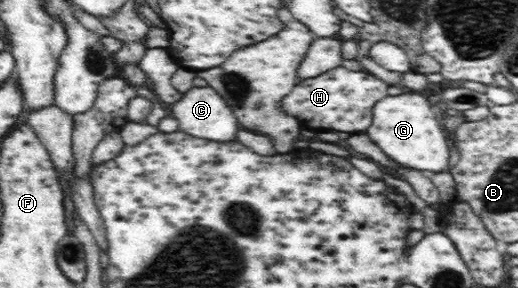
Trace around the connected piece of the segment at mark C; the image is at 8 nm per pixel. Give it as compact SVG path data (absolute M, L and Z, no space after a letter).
M193 85L179 100L169 104L169 108L173 112L173 117L178 120L178 128L199 139L209 138L225 142L233 140L235 132L239 130L237 116L233 114L233 110L229 110L229 104L225 104L225 99L221 100L221 94L208 85Z

